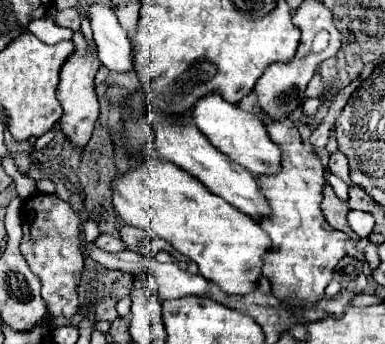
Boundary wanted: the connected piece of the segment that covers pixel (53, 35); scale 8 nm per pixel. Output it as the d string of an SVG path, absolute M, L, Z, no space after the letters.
M44 16L44 18L32 20L28 30L34 36L38 36L42 42L46 42L46 44L56 44L60 40L72 40L72 34L74 34L70 28L58 26L52 16Z

